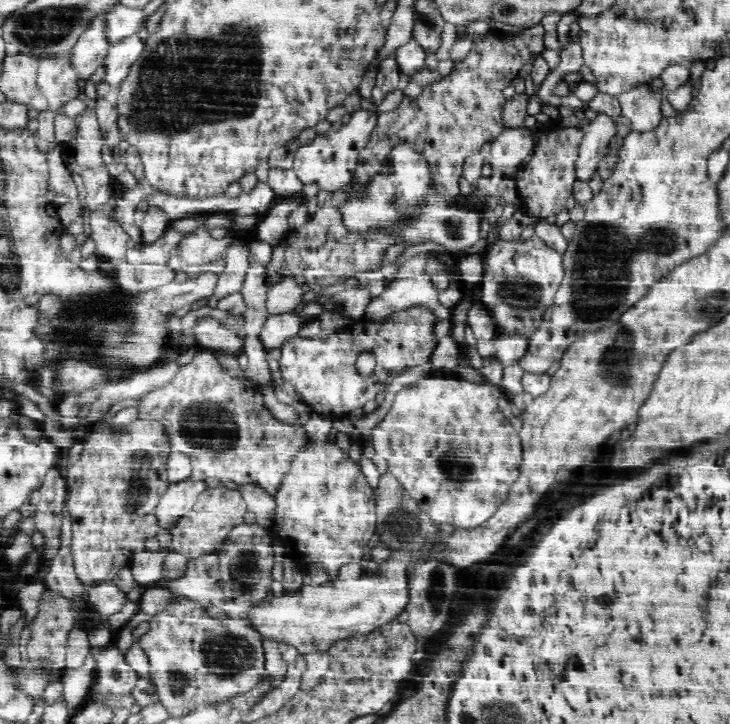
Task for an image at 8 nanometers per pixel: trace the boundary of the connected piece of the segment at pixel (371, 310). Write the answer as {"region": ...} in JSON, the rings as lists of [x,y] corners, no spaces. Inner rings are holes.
{"region":[[[419,274],[411,278],[392,278],[388,289],[374,297],[366,307],[364,318],[383,321],[388,315],[407,308],[423,308],[432,316],[450,318],[450,309],[440,303],[440,288],[432,274]]]}

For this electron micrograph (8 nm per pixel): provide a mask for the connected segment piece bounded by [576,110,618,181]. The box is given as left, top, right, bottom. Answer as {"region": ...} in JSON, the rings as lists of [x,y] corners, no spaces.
{"region":[[[602,110],[596,112],[596,116],[590,119],[587,126],[584,126],[577,160],[577,177],[584,181],[590,180],[598,162],[606,156],[608,146],[616,136],[616,132],[618,132],[616,120]]]}

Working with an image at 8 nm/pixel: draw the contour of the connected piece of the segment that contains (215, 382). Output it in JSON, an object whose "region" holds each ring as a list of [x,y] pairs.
{"region":[[[200,349],[194,360],[182,366],[174,380],[138,400],[136,410],[139,420],[156,420],[166,428],[172,450],[189,455],[193,477],[218,478],[238,485],[252,482],[264,486],[273,495],[289,460],[298,447],[308,442],[308,436],[304,426],[286,424],[271,416],[260,392],[260,387],[250,379],[238,381],[230,377],[212,353]]]}

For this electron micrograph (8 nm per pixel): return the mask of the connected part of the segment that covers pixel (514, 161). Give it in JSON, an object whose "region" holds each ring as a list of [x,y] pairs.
{"region":[[[528,126],[508,127],[491,144],[482,145],[480,153],[493,170],[512,176],[518,172],[522,161],[530,156],[532,139]]]}

